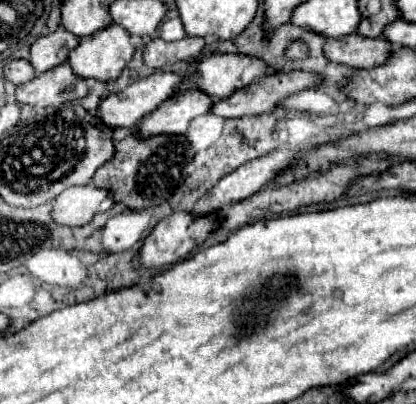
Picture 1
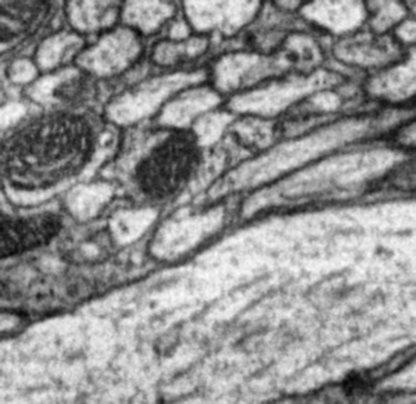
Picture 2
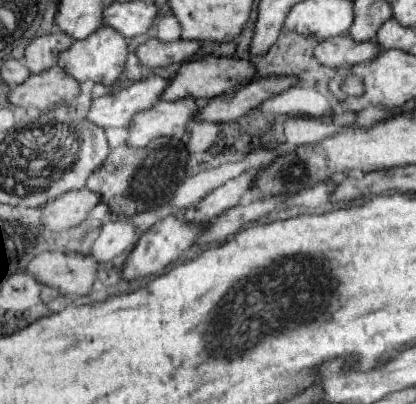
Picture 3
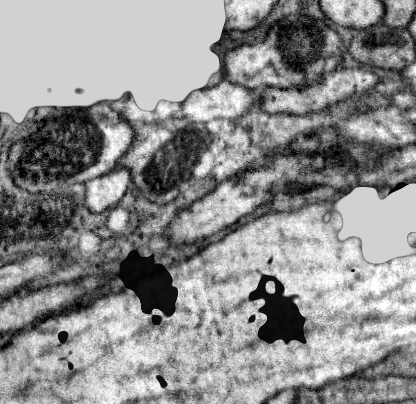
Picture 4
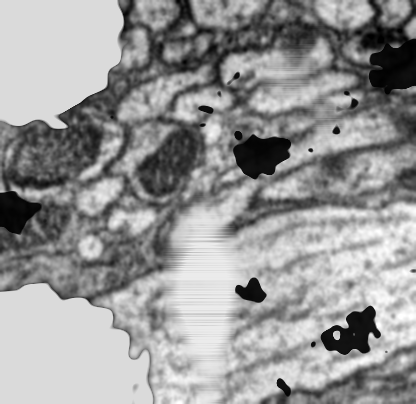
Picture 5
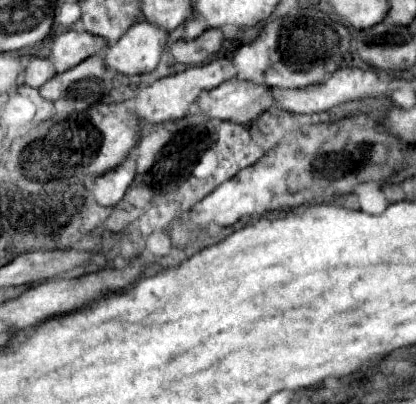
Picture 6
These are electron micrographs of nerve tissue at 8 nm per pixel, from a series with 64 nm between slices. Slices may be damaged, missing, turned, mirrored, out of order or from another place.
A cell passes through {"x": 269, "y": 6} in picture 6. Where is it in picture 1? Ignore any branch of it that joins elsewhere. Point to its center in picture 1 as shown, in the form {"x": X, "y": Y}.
{"x": 222, "y": 1}

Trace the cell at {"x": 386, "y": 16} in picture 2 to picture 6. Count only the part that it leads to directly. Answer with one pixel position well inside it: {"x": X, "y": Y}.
{"x": 405, "y": 2}

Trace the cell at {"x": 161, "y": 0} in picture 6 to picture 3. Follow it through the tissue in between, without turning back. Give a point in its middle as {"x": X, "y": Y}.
{"x": 134, "y": 18}

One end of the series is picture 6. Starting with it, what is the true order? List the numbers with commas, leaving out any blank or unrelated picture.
6, 4, 5, 2, 1, 3

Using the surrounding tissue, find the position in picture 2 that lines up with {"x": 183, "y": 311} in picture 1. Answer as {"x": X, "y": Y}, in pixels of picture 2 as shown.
{"x": 183, "y": 311}

